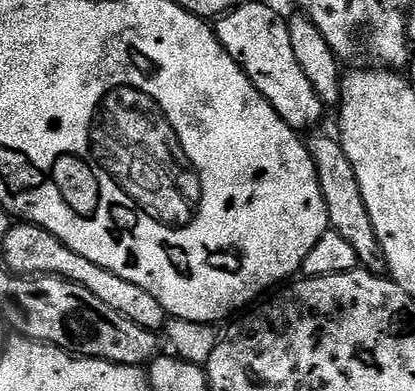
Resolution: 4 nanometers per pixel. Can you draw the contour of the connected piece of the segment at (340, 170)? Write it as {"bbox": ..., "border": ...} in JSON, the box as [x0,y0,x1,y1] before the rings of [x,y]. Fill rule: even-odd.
{"bbox":[307,134,387,276],"border":[[[310,134],[307,139],[309,156],[317,170],[319,189],[323,193],[323,201],[327,205],[327,217],[330,228],[339,233],[355,249],[358,264],[374,275],[384,276],[387,268],[385,254],[379,245],[379,237],[375,233],[375,225],[371,225],[371,217],[367,213],[367,205],[363,201],[363,193],[359,189],[359,181],[355,177],[355,169],[351,169],[351,161],[347,161],[347,153],[343,153],[340,138],[329,135]]]}

